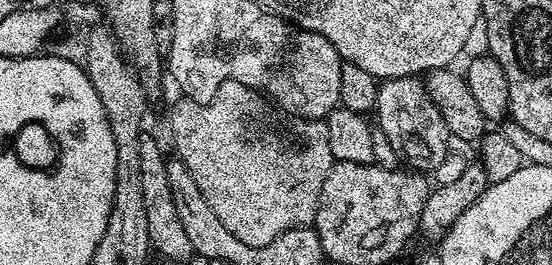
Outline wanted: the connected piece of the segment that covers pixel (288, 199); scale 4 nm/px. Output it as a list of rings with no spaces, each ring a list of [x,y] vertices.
[[[179,99],[171,109],[174,156],[189,167],[205,203],[213,207],[225,228],[249,247],[265,247],[285,231],[314,226],[321,187],[333,164],[326,136],[311,137],[307,145],[286,149],[271,133],[264,137],[250,133],[231,108],[230,104],[209,107]]]

